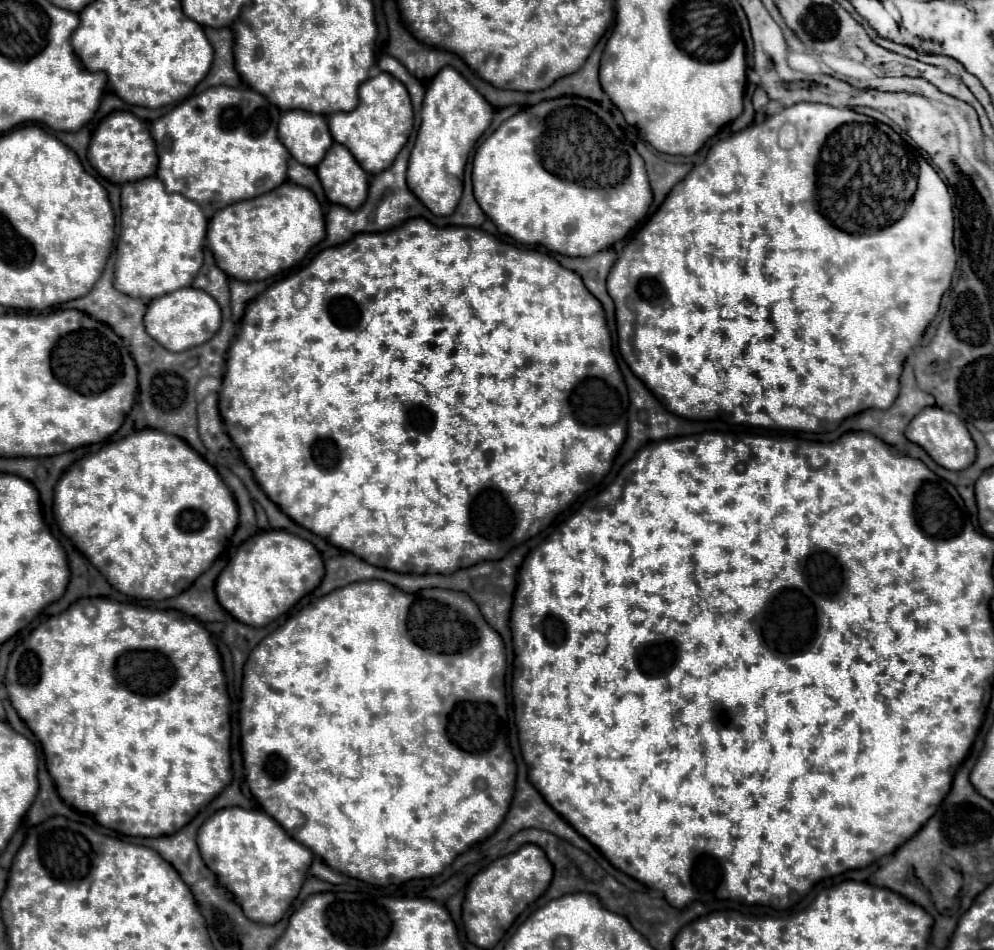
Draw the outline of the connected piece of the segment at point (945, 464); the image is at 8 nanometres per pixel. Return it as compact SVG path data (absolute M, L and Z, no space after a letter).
M938 406L924 408L918 416L914 416L914 420L906 428L906 438L910 442L922 446L930 454L930 458L946 470L964 470L976 458L976 446L974 446L974 440L968 432L966 424L952 412L946 412Z

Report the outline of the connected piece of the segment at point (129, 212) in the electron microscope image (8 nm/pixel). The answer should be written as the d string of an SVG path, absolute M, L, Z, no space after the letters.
M158 178L122 186L120 236L116 246L114 288L122 294L152 300L192 284L204 260L208 220L200 206L182 194L168 194Z

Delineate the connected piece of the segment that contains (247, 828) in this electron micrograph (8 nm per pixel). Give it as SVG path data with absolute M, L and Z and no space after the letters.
M224 808L212 814L198 830L198 848L206 866L218 876L218 884L238 900L244 916L260 924L276 924L298 896L312 852L262 810Z

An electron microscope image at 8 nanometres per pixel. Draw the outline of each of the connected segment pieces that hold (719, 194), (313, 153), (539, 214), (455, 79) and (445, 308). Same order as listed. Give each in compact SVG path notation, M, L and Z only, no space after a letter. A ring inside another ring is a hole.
M794 104L790 108L786 108L780 116L768 116L764 122L760 124L750 124L748 128L744 128L742 132L716 142L706 160L696 166L682 182L678 182L674 186L674 190L668 194L668 198L664 200L660 208L653 216L640 228L634 237L626 244L626 248L620 252L614 268L610 270L608 276L608 294L614 300L616 306L616 326L618 326L618 338L620 338L620 352L624 362L630 366L630 370L648 386L648 390L656 396L656 400L672 414L682 416L682 418L712 418L718 412L726 412L732 414L736 424L750 424L750 426L766 426L766 428L788 428L788 430L802 430L802 432L818 432L818 428L826 428L830 424L830 428L836 428L842 420L864 412L868 408L876 408L876 410L886 410L898 396L900 390L900 372L902 372L902 364L910 352L910 348L922 338L926 326L930 324L930 320L936 316L938 306L940 306L940 298L942 294L950 288L952 282L952 274L956 268L956 252L954 252L953 235L954 235L954 214L953 214L953 196L949 192L948 185L940 180L940 176L936 174L936 170L920 156L920 152L916 148L912 148L910 144L906 144L890 126L876 122L874 118L856 114L854 110L848 108L834 108L834 106L826 106L826 104ZM784 122L792 122L796 124L800 136L798 136L798 144L792 146L790 150L780 148L778 144L778 132L782 128Z
M290 110L282 114L278 138L286 144L294 160L310 168L318 166L328 148L334 144L326 118L304 110Z
M562 96L554 98L554 100L544 100L536 106L528 106L524 110L520 110L518 114L514 114L512 118L508 118L506 122L500 124L500 128L488 136L480 148L476 150L474 158L472 158L472 186L474 186L474 198L480 204L482 212L496 224L498 232L504 236L510 236L522 244L528 246L544 246L552 252L564 254L564 256L594 256L600 250L610 248L614 242L622 240L648 212L650 204L652 204L652 192L650 192L650 184L648 184L648 176L646 176L646 168L644 168L644 160L640 158L640 154L634 150L632 140L628 138L628 132L624 126L618 124L618 120L612 114L614 110L610 108L604 110L598 102L588 100L588 98L578 98L578 96Z
M442 68L430 82L420 112L422 124L408 160L406 182L410 192L434 216L450 216L454 212L462 194L462 174L468 154L490 126L492 114L494 108L454 68Z
M414 218L414 220L402 224L396 230L360 233L356 235L356 238L352 238L350 242L346 242L342 246L326 248L306 268L294 272L292 276L286 276L284 280L276 282L274 286L264 290L260 296L256 296L246 306L246 314L242 318L240 334L236 336L236 340L232 342L232 346L228 350L226 374L224 374L224 380L222 380L218 408L220 408L220 416L224 420L228 436L238 446L238 450L240 450L244 462L248 464L248 468L252 470L258 486L296 524L300 524L306 530L326 538L334 546L338 546L342 550L348 550L348 552L356 554L358 558L364 558L368 564L374 564L374 566L380 566L380 568L386 568L386 570L404 574L452 574L460 568L474 566L482 560L500 560L502 552L506 552L508 544L518 542L518 540L534 538L562 510L566 510L578 498L578 494L588 490L590 480L602 480L608 474L608 470L612 466L612 460L614 460L614 454L616 454L616 450L620 448L620 444L624 442L624 436L626 436L628 392L626 392L626 384L622 380L622 374L620 374L620 370L616 366L616 360L614 360L614 354L612 354L612 340L610 340L610 332L606 328L606 318L604 318L602 304L586 290L586 286L582 284L582 280L576 272L562 268L554 258L550 258L542 252L520 250L516 246L498 242L496 238L492 238L490 234L486 234L480 228L460 228L460 226L436 228L430 222L426 222L424 218Z

